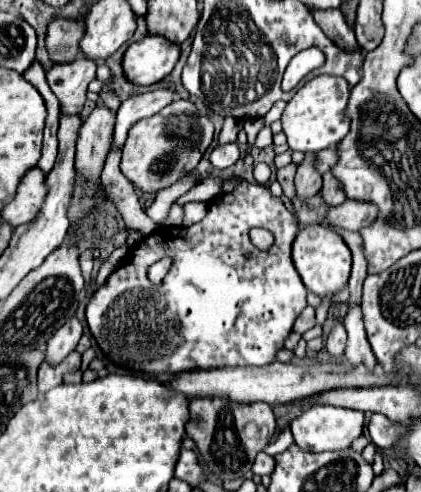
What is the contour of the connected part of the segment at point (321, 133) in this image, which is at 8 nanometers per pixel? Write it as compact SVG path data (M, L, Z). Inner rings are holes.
M315 76L305 86L297 90L297 94L289 100L281 122L283 132L287 136L287 144L291 150L299 152L319 152L323 148L337 146L339 140L349 132L349 116L347 116L347 102L349 102L349 84L341 76Z

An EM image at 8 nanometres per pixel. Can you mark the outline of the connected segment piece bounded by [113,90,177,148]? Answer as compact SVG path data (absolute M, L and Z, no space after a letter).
M153 90L153 92L145 92L145 94L137 94L137 96L127 98L117 112L115 132L113 132L115 144L121 148L127 138L129 128L137 120L143 120L143 118L157 114L161 108L171 104L175 98L177 98L177 92L173 92L173 90Z

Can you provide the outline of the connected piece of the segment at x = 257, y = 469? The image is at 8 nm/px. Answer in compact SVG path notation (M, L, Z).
M259 452L259 456L255 458L255 464L251 466L251 472L257 476L265 476L265 474L271 474L273 468L275 468L275 460L265 452Z

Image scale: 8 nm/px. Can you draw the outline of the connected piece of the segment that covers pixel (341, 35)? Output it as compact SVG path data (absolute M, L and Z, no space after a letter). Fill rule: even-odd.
M309 8L309 12L311 12L313 20L321 26L321 30L329 38L333 38L341 48L345 48L345 50L359 48L359 44L355 40L355 34L349 28L349 24L345 22L345 18L343 18L343 14L341 14L339 8L331 10L331 12L315 12L313 8Z

